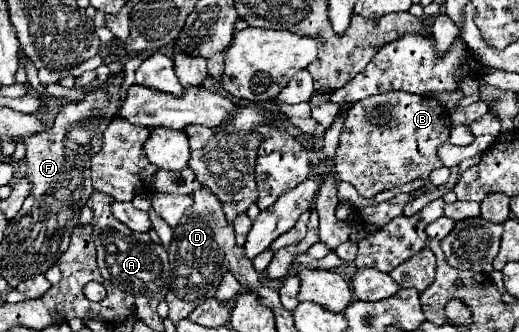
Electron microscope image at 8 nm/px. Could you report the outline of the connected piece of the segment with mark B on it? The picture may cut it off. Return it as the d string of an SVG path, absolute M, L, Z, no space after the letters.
M397 90L369 96L367 100L359 100L357 104L353 104L347 112L341 144L337 148L335 162L333 162L333 174L337 180L345 180L353 184L363 198L373 198L383 190L391 190L395 186L403 186L413 180L427 180L433 170L443 166L443 162L437 156L437 148L449 142L449 132L451 132L449 114L437 98L417 96L409 92L397 92Z

